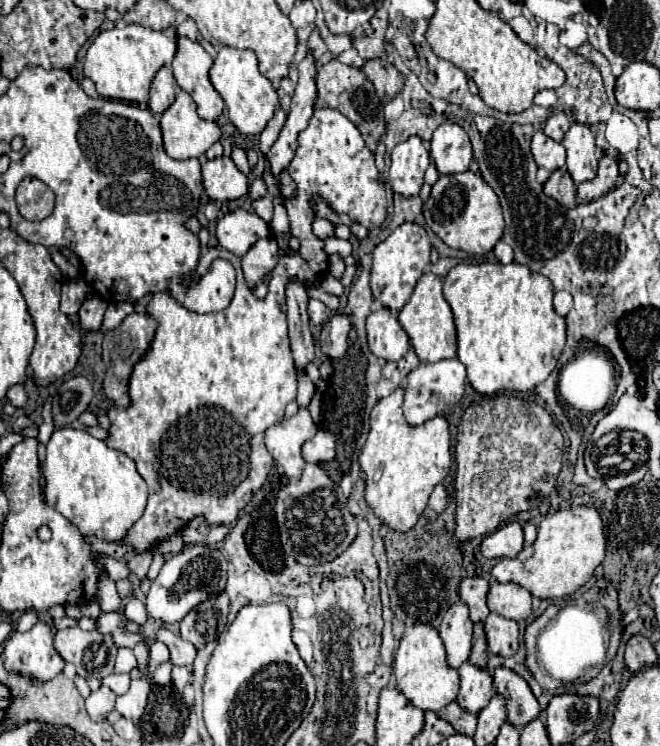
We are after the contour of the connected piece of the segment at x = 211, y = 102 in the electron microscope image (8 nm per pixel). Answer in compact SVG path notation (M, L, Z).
M176 37L176 45L178 45L178 51L176 51L176 57L172 61L172 71L174 71L174 77L176 77L176 83L188 91L192 95L192 99L196 101L198 105L198 115L202 119L208 119L208 121L216 121L224 109L224 99L220 97L220 93L214 89L214 85L210 83L210 67L214 63L214 59L204 51L204 47L198 43L198 41L190 41L188 37Z

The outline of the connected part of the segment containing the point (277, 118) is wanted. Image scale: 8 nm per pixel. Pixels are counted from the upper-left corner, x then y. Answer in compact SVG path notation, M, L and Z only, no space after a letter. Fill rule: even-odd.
M278 109L278 111L274 113L272 121L268 123L268 127L260 133L260 151L264 153L264 157L266 157L266 153L270 151L272 143L278 139L284 123L286 123L286 111L284 111L284 109Z

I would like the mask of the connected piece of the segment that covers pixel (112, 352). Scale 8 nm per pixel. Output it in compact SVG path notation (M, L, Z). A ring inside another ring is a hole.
M132 313L128 315L116 329L108 331L104 335L104 341L102 341L102 359L106 363L106 379L104 379L104 391L106 395L122 409L126 409L130 405L130 397L128 397L128 379L132 375L132 369L134 365L146 355L146 351L150 349L150 343L154 339L154 333L156 333L156 327L158 327L158 321L144 313Z

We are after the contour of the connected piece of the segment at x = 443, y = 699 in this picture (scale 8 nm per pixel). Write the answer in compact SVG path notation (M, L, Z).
M416 623L410 629L406 629L400 647L396 651L394 661L394 677L396 687L408 697L408 701L422 711L440 711L448 703L452 703L460 689L460 677L458 669L450 667L446 661L446 649L438 635L438 629L426 623Z

